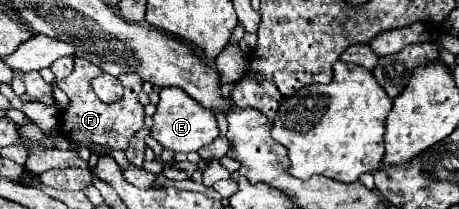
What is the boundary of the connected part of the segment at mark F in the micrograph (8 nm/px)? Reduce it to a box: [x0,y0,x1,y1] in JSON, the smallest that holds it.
[56,58,144,150]

